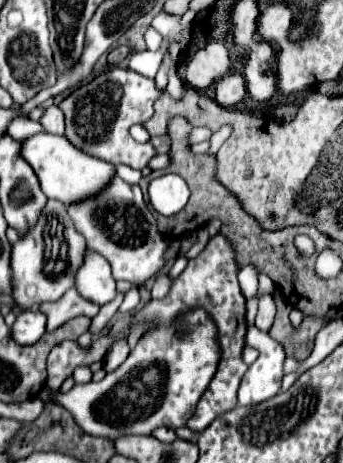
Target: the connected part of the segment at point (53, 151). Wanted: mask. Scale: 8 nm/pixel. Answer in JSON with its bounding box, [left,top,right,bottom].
[21,132,117,206]

